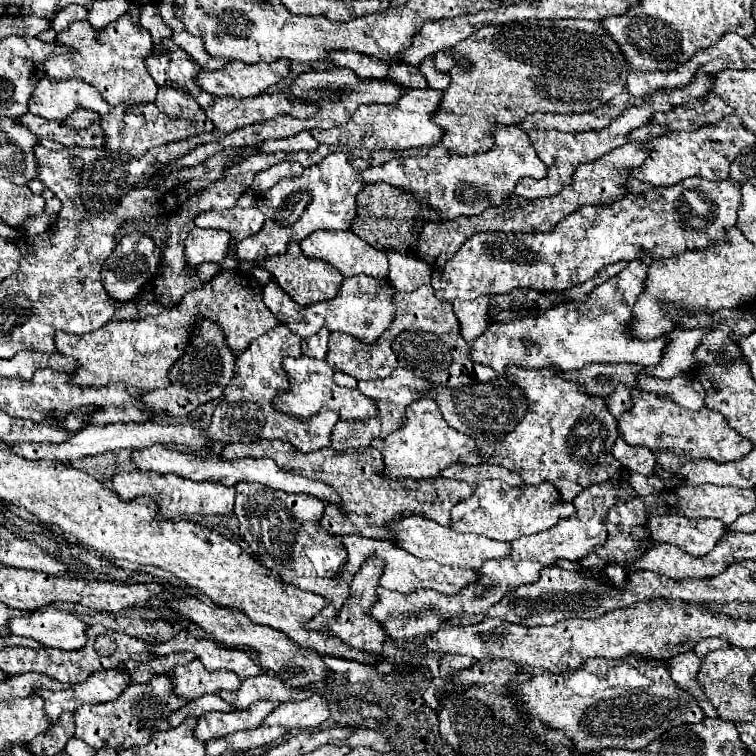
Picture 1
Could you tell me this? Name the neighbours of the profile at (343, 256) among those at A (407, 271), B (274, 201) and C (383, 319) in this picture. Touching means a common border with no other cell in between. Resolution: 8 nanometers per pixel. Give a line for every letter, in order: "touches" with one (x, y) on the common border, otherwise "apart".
A: touches (388, 263)
B: touches (324, 230)
C: touches (366, 275)

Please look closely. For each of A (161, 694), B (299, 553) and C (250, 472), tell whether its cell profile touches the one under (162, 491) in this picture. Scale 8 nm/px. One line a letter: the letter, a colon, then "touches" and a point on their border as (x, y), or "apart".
A: apart
B: touches (233, 499)
C: touches (184, 477)

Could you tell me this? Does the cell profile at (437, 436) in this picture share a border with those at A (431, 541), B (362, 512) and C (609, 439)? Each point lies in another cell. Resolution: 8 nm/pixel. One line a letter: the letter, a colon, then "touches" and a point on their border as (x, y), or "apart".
A: apart
B: touches (397, 477)
C: touches (478, 451)

